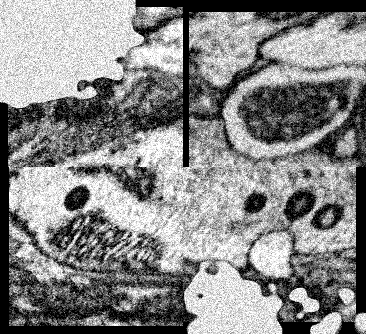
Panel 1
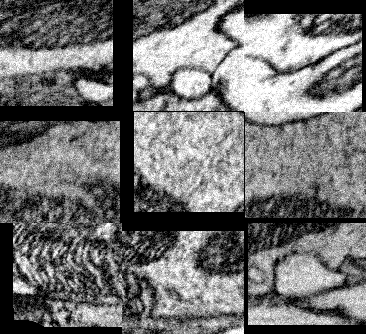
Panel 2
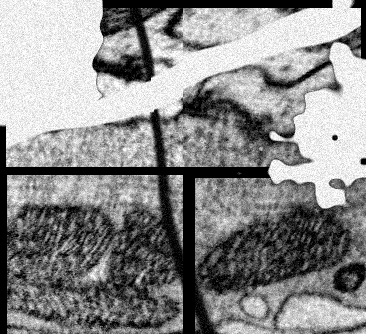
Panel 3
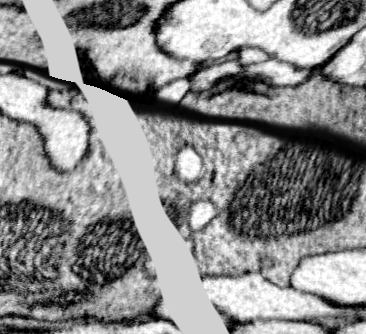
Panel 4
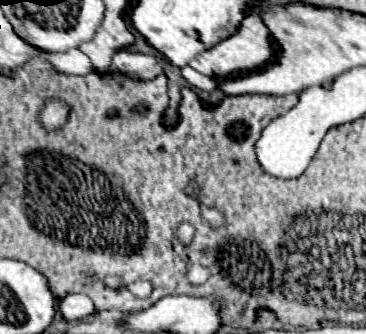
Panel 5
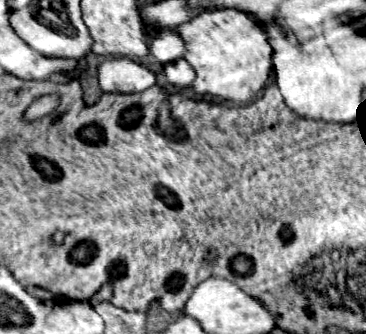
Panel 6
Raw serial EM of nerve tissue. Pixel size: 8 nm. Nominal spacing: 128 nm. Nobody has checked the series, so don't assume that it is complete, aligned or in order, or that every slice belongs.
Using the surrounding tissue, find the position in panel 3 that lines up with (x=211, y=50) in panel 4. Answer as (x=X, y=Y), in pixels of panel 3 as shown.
(x=185, y=38)

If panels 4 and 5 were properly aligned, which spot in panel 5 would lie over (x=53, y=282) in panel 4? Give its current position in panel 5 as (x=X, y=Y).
(x=301, y=286)

